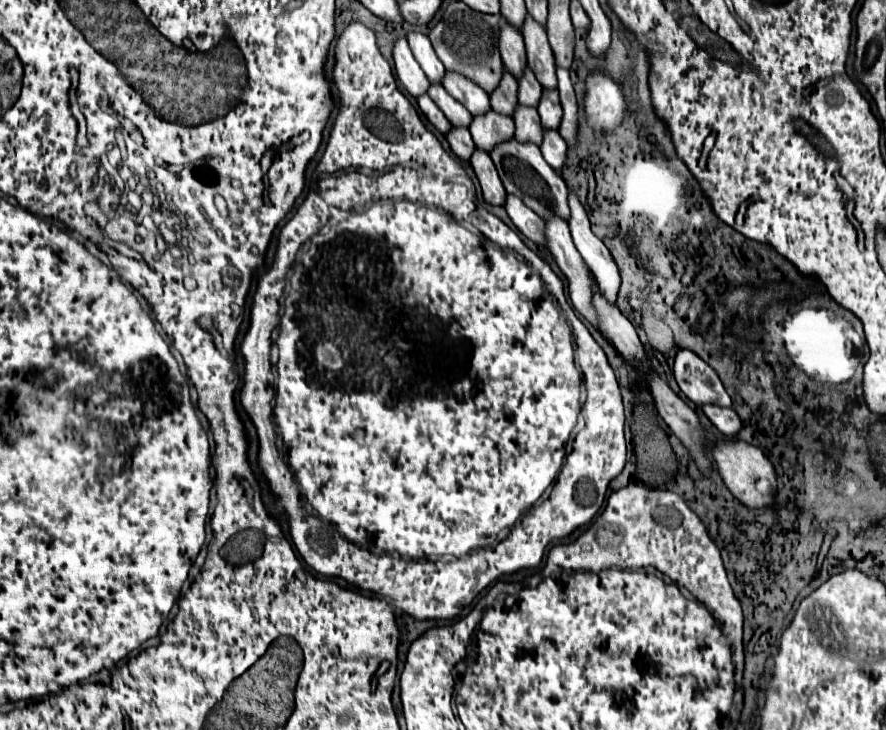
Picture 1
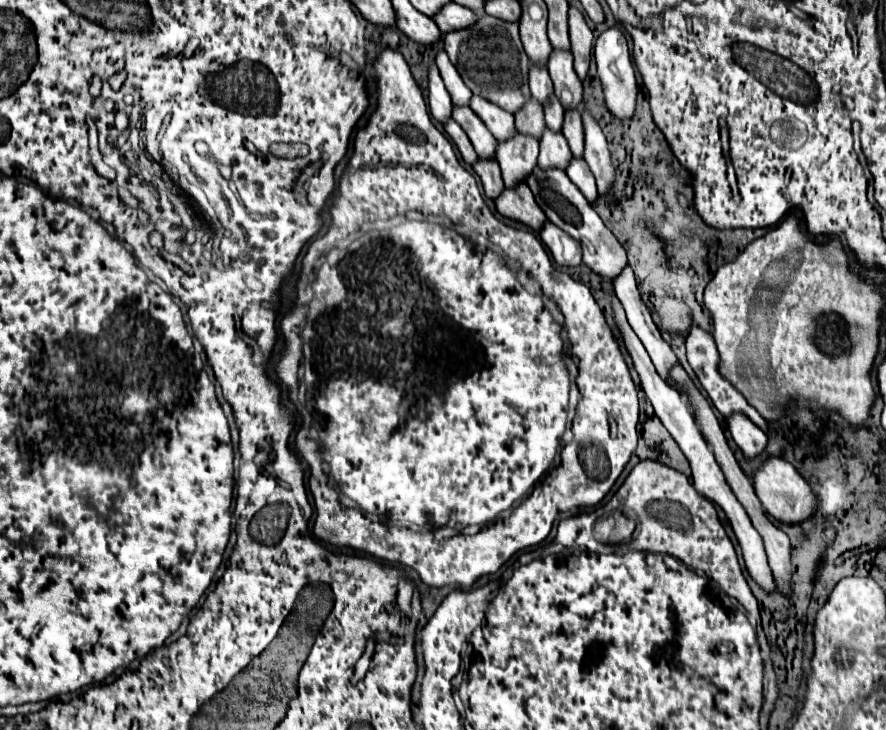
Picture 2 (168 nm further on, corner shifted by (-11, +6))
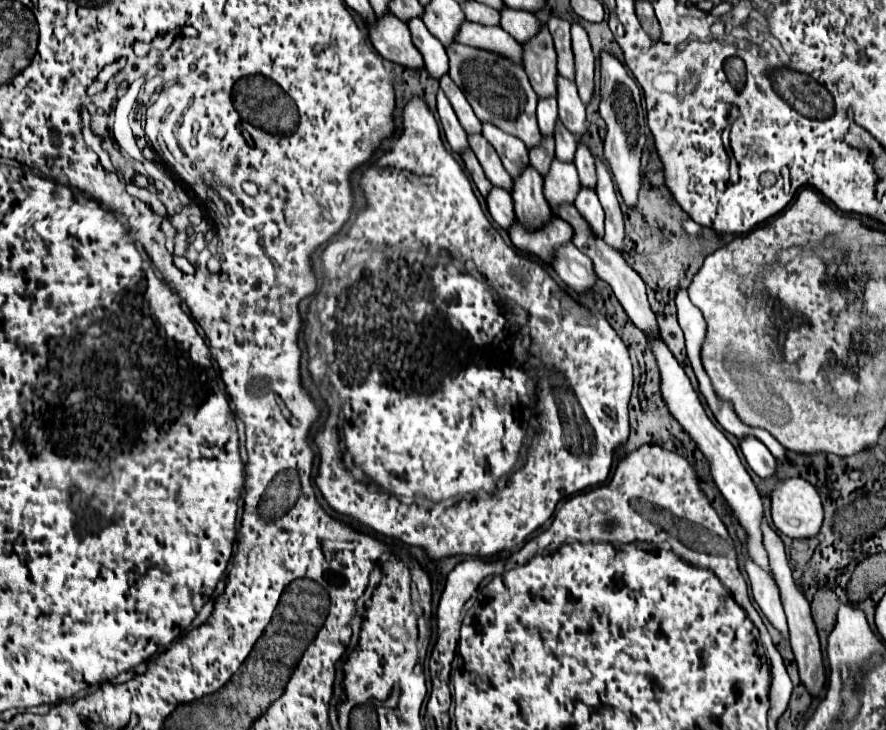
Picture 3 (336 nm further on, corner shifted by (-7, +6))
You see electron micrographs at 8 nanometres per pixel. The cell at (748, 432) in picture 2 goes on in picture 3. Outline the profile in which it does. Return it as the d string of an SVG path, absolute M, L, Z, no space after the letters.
M748 436L740 442L742 454L746 456L748 466L760 476L760 478L770 478L776 472L776 458L770 454L770 450L756 438Z

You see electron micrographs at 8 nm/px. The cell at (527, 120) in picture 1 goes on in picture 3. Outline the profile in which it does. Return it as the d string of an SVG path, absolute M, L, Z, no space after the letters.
M552 162L550 174L544 178L544 194L550 202L550 206L564 206L574 204L576 192L580 192L580 180L574 164L566 162Z

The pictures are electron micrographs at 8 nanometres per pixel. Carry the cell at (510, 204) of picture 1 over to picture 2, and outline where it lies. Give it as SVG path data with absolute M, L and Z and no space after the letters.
M544 222L540 230L540 240L548 246L550 254L560 266L580 266L582 250L576 240L572 240L564 230L556 228L552 222Z

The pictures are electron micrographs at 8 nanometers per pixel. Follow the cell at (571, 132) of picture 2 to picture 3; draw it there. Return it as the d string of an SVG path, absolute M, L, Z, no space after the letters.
M578 144L578 150L576 150L576 168L578 168L578 174L580 174L580 182L582 186L586 188L592 188L596 190L596 164L594 164L594 156L590 154L590 150L584 146L584 144Z

